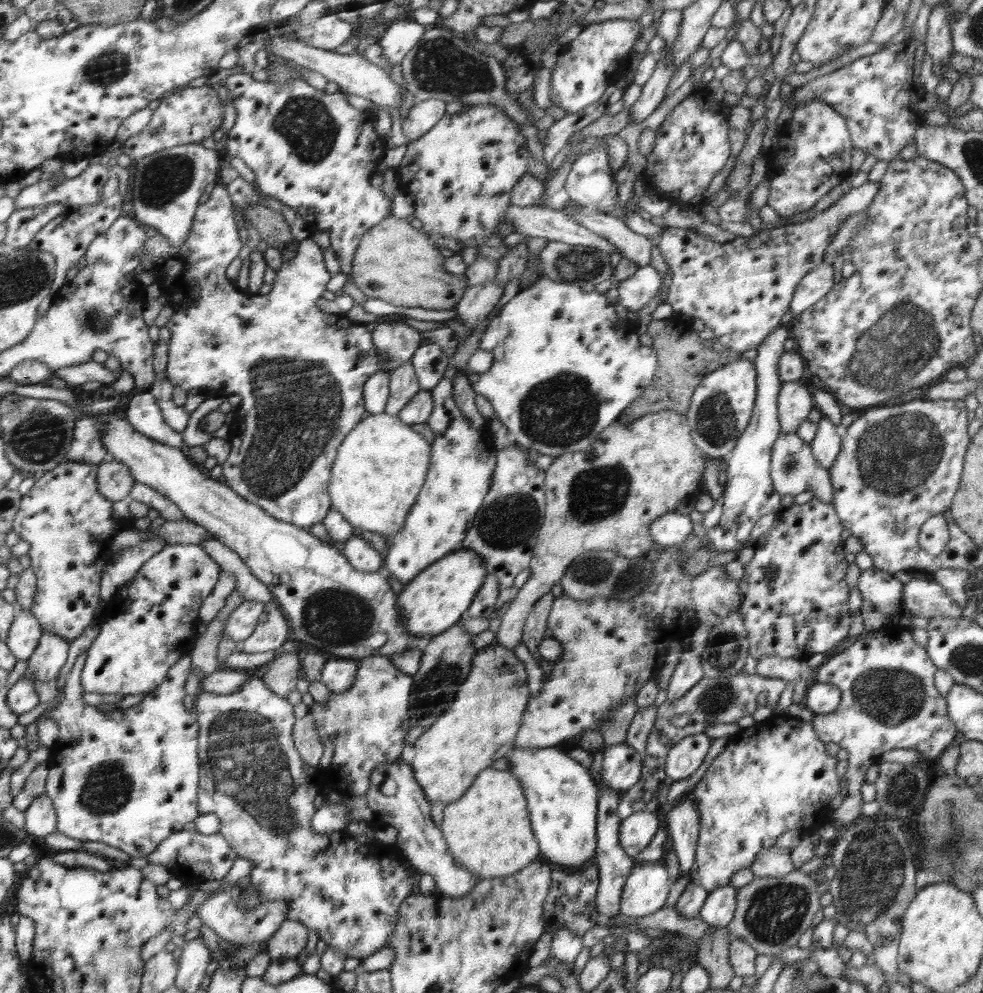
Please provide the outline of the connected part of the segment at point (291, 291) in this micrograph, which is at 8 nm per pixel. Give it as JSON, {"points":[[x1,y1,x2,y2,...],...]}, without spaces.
{"points":[[218,183,209,200,196,213,195,228,187,244,176,247,162,232,146,241,143,262,149,260,157,268,180,262,184,272,196,276,190,288,174,288,167,295,174,314,166,325,172,331,166,377,174,387,204,390,208,398,242,395,242,406,248,404,248,412,242,412,240,407,231,423,229,437,233,451,224,464,227,482,248,502,263,507,283,522,309,531,331,512,328,498,330,466,334,466,334,456,346,434,364,418,366,400,362,400,362,388,375,373,390,366,390,359,380,359,374,335,364,324,356,326,340,318,340,313,330,314,318,308,318,299,326,290,331,272,324,266,322,249,311,238,299,241,296,256,276,270,273,289,268,294,258,295,258,308,248,308,248,292,240,289,228,274,230,266,242,256,240,252,246,250,236,218,237,209,226,185]]}

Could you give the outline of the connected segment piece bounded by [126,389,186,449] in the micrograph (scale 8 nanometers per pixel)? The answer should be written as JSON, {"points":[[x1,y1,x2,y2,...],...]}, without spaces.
{"points":[[150,389,143,392,137,390,128,401,130,404,126,416,136,430,158,442,167,443,168,446,186,448,184,434,168,424,158,398]]}

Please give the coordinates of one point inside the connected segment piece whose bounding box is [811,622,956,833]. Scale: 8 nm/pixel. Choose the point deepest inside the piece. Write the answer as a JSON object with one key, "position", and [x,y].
{"position":[890,701]}

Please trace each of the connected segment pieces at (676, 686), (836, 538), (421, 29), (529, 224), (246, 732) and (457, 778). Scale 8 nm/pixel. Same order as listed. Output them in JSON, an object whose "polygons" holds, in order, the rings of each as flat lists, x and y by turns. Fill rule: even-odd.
{"polygons":[[[692,649,684,652,667,686,666,702,682,698,698,685,703,677,702,655]],[[813,497,810,501,804,502,802,505,794,505,791,508,777,512,777,518,773,526,764,532,756,542,750,544,754,547,754,556,746,566,744,576,739,579,739,586,742,588,741,594,744,600,740,606,740,613,744,618,744,628,748,632,749,654,757,660,768,655,778,655,782,658,797,658,806,661,808,656,818,654,818,652,830,651,834,648,842,638,848,636,848,628,850,628,850,608,848,608,848,584,844,582,846,576,846,568,848,562,844,558,844,550,842,550,842,540,840,540,840,532,842,532,842,524,840,518,836,516,837,511,832,504,822,502,822,500]],[[410,20,393,21,378,41,387,64,390,67,400,65,406,54,423,39,427,30,428,26]],[[511,205,504,214,503,222,506,224,513,224,515,227,514,232,525,234,528,237,539,236,546,238,548,241,563,242,564,244,582,245,583,247,596,247,604,252,618,251,618,248,614,244,610,244,606,238,597,235,594,231,588,230,588,228,576,223,572,217,568,217,568,214,564,210,552,209,546,205,534,205,534,206,518,206]],[[250,671,248,673,248,683,244,689,234,694,216,694,199,693,196,698,194,710,199,717,200,726,202,726,200,738,200,757,203,760,203,772,201,777,200,792,200,812,202,814,216,813,222,819,221,833,226,835,232,846,239,851,240,857,248,858,251,871,249,872,250,884,246,886,243,892,248,891,248,887,258,887,260,889,260,898,263,902,284,900,288,901,288,912,286,919,293,921,302,921,308,929,314,929,321,936,321,940,328,943,328,947,346,954,346,957,358,958,360,961,370,957,378,950,386,947,391,934,395,932,399,924,399,913,404,900,412,896,412,890,416,890,416,883,419,874,414,872,411,862,408,862,407,855,397,844,386,845,380,843,361,844,356,841,356,835,343,831,338,839,333,843,331,834,316,834,312,827,312,820,318,811,314,808,314,800,319,794,319,787,313,785,317,768,306,764,299,752,294,748,292,740,292,726,294,726,294,714,292,714,292,704,286,700,284,695,279,695,271,689,260,677,260,671]],[[492,644,475,656,475,668,460,685,450,707,416,740,411,765,431,804,456,802,475,778,515,747,528,708,524,662,502,644]]]}

